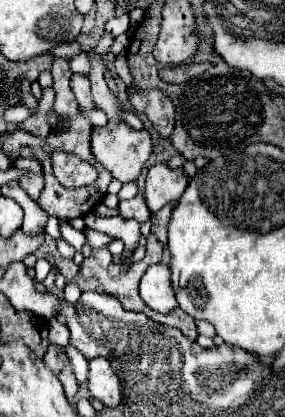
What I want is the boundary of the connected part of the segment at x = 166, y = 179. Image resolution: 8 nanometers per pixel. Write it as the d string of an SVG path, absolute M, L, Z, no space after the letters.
M167 164L151 166L143 192L143 200L149 212L153 214L161 210L165 204L177 202L185 192L187 182L189 178L183 174L183 170L171 170Z

